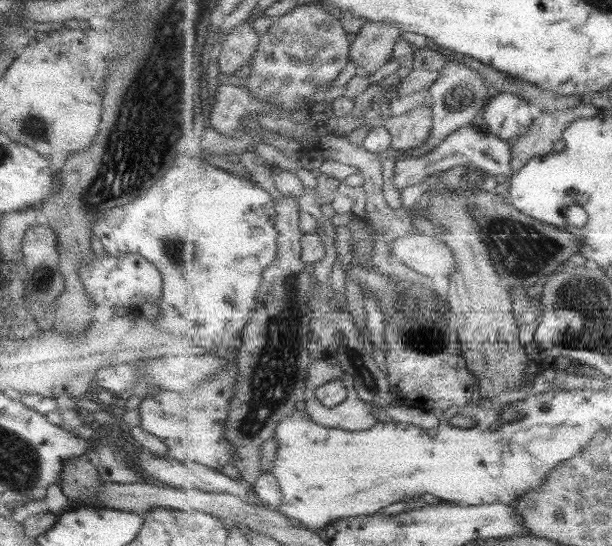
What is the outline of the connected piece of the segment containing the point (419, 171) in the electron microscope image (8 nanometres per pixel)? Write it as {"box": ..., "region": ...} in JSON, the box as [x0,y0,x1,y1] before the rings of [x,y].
{"box":[392,124,514,193],"region":[[[468,124],[450,134],[434,150],[423,156],[409,155],[403,161],[394,160],[394,173],[392,175],[393,185],[400,193],[406,186],[419,187],[423,179],[441,172],[448,171],[452,167],[472,164],[482,174],[488,174],[498,179],[510,179],[514,174],[512,170],[510,145],[507,140],[501,139],[491,133],[482,132],[481,128]]]}

